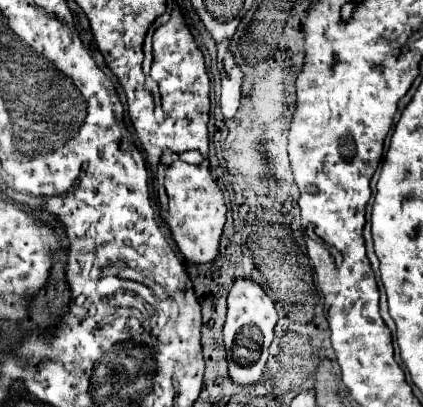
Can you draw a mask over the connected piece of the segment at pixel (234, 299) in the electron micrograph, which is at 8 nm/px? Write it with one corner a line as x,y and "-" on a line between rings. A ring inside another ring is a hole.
243,278
235,280
227,296
227,320
223,326
229,378
233,380
233,384
241,388
251,388
261,380
269,356
269,344
273,340
275,324
277,324
277,310
273,300
263,292
263,288
251,280
243,280

